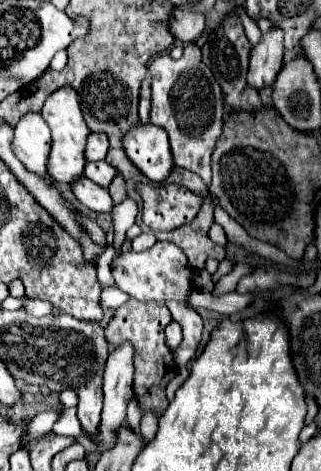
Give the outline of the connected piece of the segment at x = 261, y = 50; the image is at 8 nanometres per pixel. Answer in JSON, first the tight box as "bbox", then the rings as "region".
{"bbox":[247,28,283,90],"region":[[[275,28],[273,32],[263,34],[261,42],[251,48],[251,62],[247,84],[255,90],[273,86],[279,70],[283,68],[283,30]]]}

